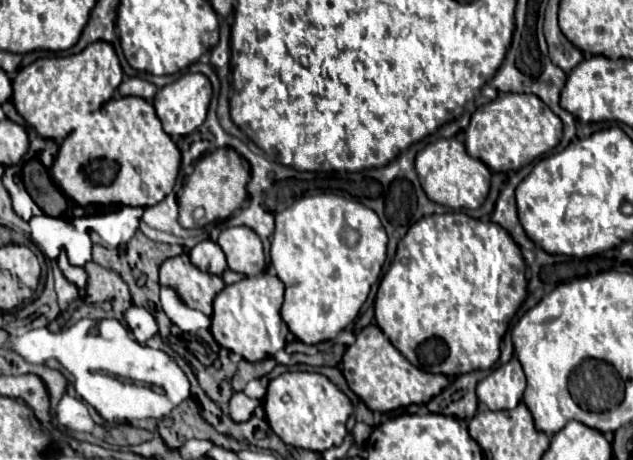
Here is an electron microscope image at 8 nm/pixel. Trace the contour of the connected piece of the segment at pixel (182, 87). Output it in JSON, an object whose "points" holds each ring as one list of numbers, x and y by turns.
{"points":[[185,73,177,81,173,81,173,83,165,85,163,89,157,91,157,95,153,99,153,107,155,107,157,117,163,123,165,133,169,133,171,137,189,135,191,131,195,131,205,121,209,99,211,99,209,79,205,75,201,75,201,73]]}

